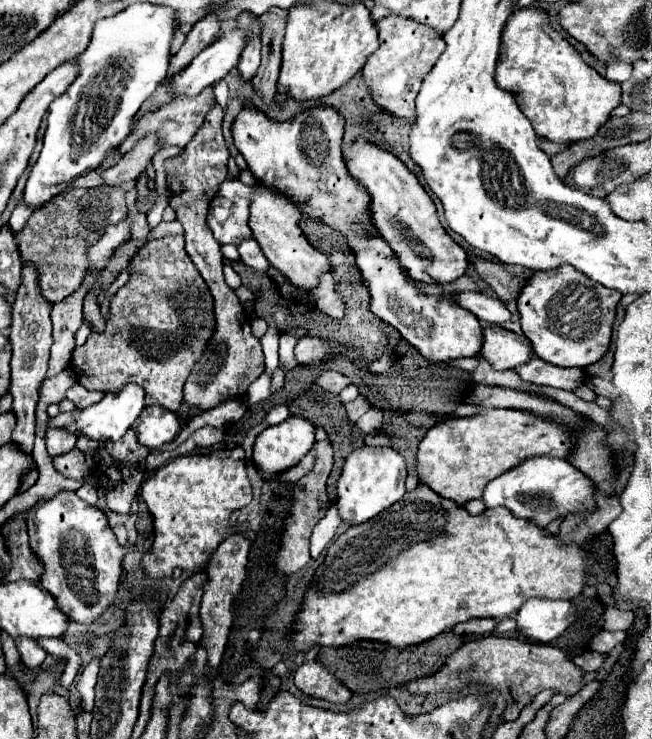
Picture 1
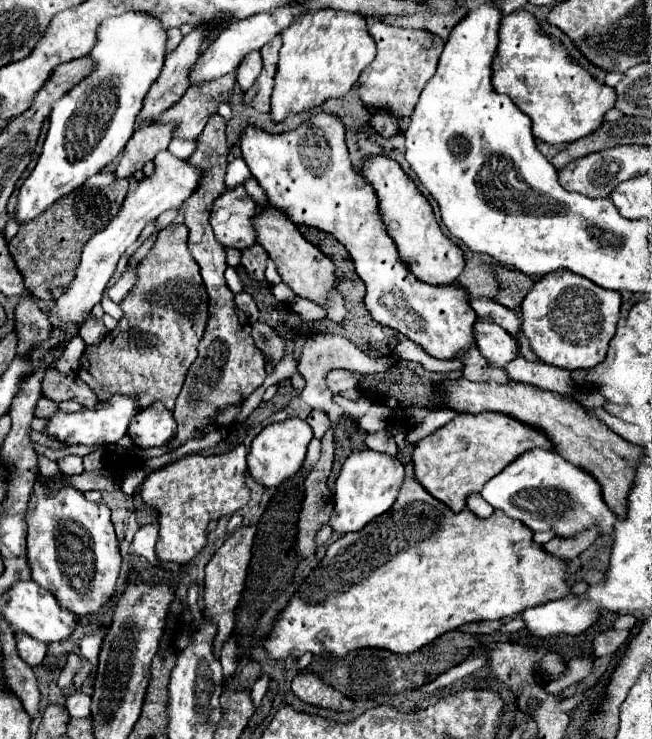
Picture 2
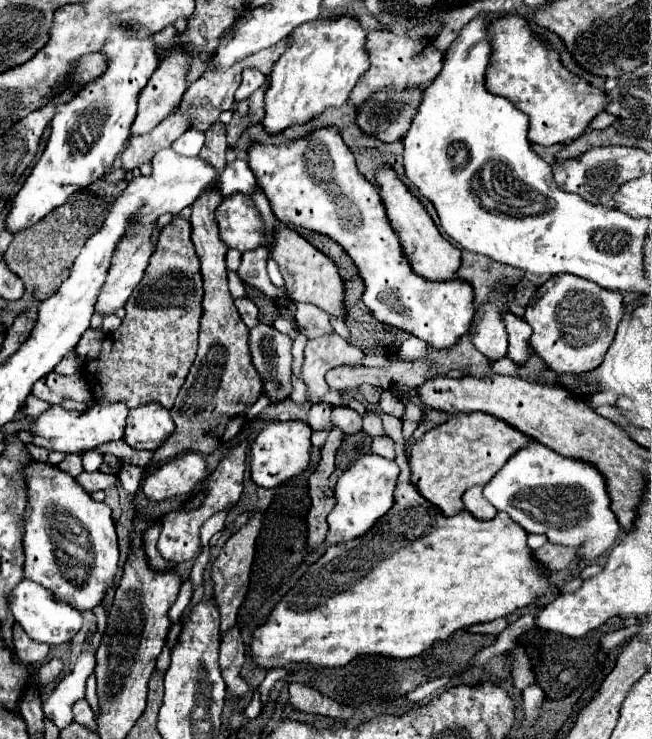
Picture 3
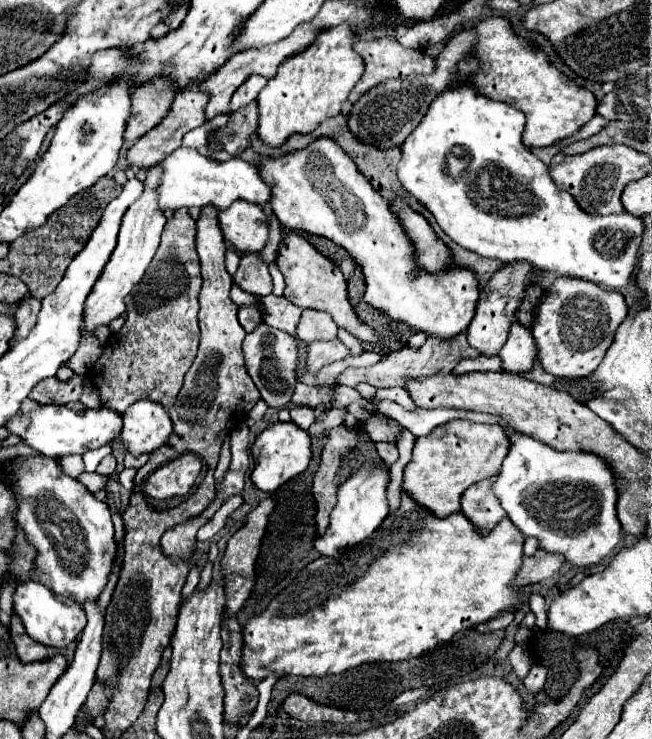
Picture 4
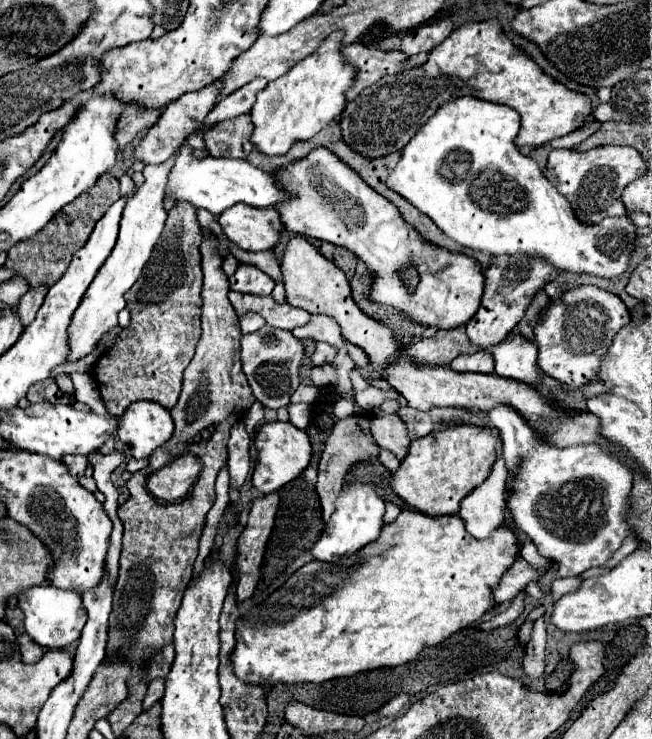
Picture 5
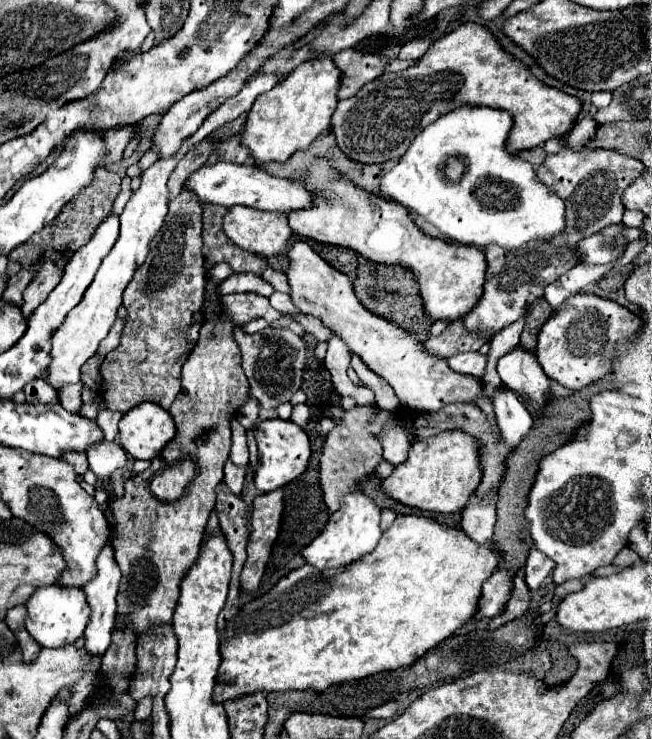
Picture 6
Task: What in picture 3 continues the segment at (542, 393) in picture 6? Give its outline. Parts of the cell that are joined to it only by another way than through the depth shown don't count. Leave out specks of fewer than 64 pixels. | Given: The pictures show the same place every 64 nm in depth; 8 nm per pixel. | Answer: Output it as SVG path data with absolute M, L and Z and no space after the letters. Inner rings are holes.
M504 314L506 320L506 330L508 330L508 358L518 364L524 366L528 356L530 356L530 328L526 324L526 320L516 318L514 314Z

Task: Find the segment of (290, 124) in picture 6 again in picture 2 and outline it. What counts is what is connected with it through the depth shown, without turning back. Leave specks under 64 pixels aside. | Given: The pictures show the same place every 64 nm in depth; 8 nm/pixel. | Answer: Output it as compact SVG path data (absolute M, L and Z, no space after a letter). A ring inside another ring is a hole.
M316 10L310 14L304 14L300 20L296 20L284 34L282 34L282 48L280 48L280 60L278 70L274 76L274 90L270 96L270 118L272 122L282 122L288 118L288 114L300 114L312 108L322 106L330 98L344 98L344 94L350 92L350 88L358 82L360 72L374 60L376 56L376 44L368 34L366 18L358 12L342 12L342 10Z

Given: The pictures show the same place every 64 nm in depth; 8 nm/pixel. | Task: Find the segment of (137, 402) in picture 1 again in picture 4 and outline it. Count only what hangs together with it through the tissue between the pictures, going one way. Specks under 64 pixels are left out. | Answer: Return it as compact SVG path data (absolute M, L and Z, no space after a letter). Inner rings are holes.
M46 404L28 414L18 412L18 416L12 416L12 420L8 420L6 428L10 434L16 434L26 446L40 452L42 456L62 458L66 454L84 454L86 450L100 448L116 440L122 432L122 416L108 408L74 412L68 406Z

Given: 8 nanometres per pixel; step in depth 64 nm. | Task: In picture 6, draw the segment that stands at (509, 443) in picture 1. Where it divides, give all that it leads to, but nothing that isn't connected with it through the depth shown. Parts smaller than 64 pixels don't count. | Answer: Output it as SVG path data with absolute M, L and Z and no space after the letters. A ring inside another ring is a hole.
M460 430L440 432L436 436L420 440L410 446L408 460L396 466L392 474L382 480L382 490L392 500L410 508L440 514L458 512L466 506L468 498L474 494L482 478L478 446L478 440Z

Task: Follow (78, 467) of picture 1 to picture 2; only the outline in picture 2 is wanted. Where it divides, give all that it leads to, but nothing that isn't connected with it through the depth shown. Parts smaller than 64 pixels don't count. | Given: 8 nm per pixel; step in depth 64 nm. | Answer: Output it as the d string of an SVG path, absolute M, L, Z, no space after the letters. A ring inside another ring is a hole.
M66 456L66 458L58 460L58 468L66 476L74 476L74 474L82 474L84 472L80 456Z

